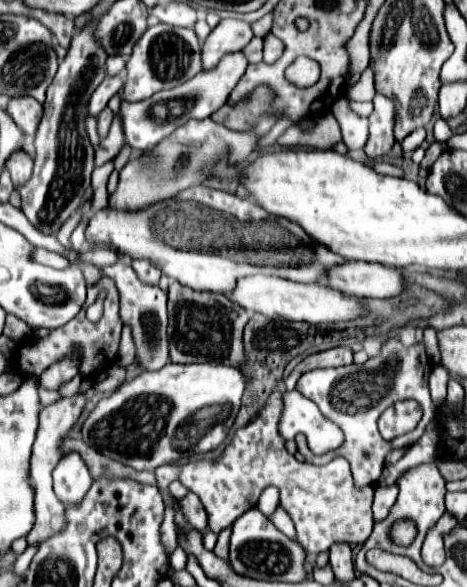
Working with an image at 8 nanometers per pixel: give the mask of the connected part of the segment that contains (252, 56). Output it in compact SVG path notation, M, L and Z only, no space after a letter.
M254 37L254 39L242 49L242 53L246 55L248 63L260 63L260 61L262 61L262 39Z

